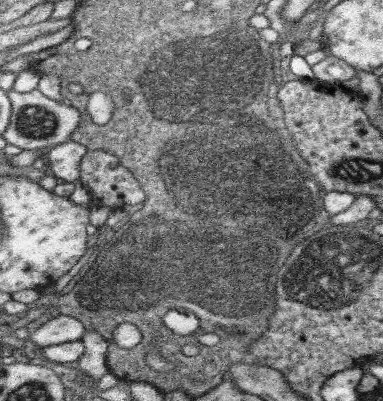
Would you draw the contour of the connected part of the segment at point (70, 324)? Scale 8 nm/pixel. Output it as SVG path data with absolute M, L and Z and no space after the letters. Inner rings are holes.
M59 315L39 327L30 335L30 340L43 347L57 346L67 342L81 341L87 328L82 320L67 315Z

